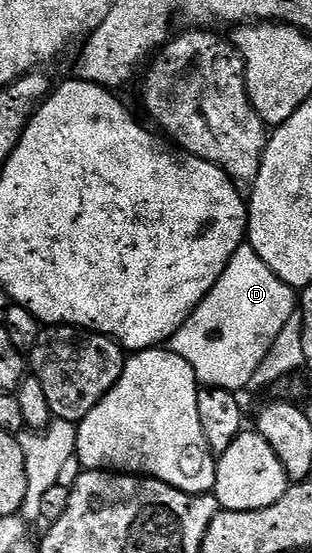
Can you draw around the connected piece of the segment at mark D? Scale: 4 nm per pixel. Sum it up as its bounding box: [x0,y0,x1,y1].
[167,245,294,393]

